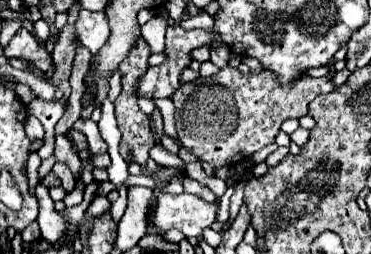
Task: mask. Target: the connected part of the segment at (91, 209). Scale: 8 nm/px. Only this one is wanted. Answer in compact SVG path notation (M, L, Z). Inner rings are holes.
M97 195L88 207L86 214L89 216L99 216L103 212L108 212L110 210L111 203L105 196ZM104 202L104 205L101 203Z

